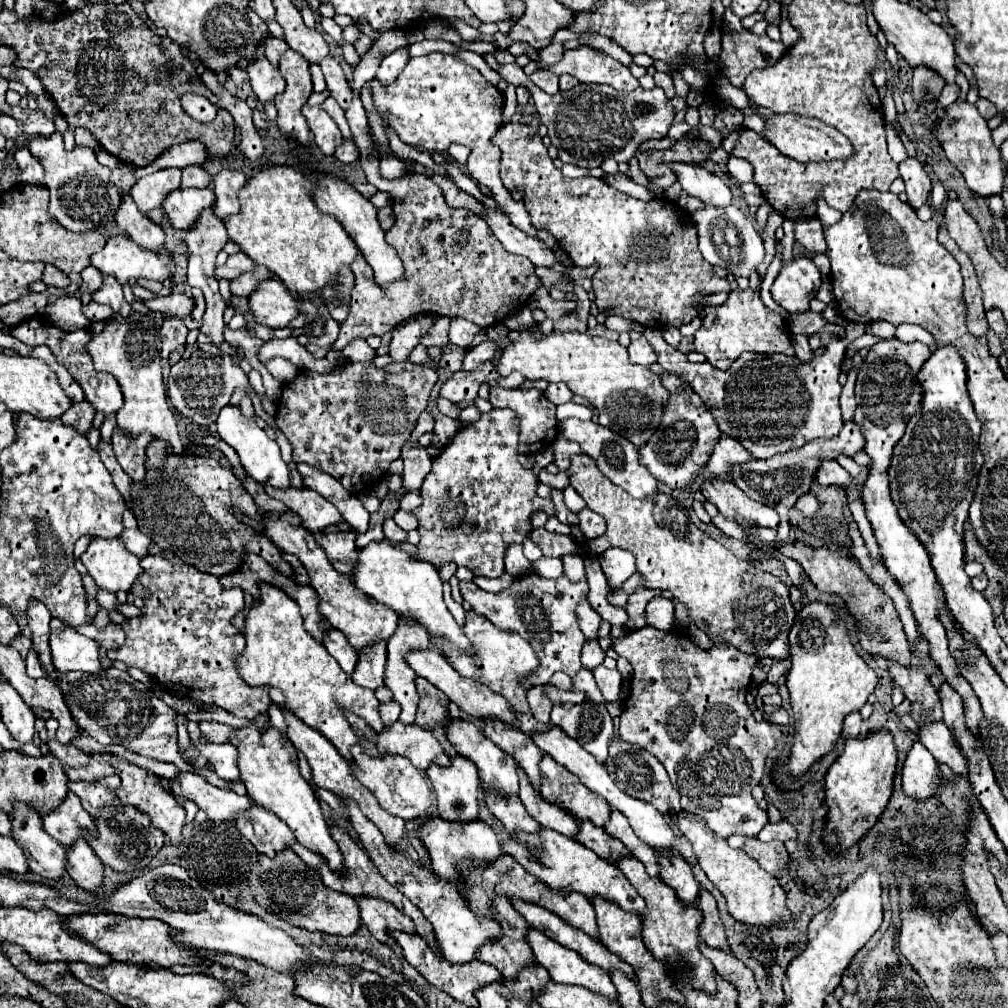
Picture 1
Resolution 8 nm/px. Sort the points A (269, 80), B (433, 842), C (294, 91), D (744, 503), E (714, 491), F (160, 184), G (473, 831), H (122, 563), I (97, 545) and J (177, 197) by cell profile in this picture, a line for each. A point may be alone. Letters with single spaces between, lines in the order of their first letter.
A
B G
C
D E
F
H I
J

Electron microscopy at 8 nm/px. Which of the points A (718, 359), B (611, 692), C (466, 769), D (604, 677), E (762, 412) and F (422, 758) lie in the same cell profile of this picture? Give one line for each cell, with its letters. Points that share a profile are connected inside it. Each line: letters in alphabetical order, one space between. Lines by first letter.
A
B D
C
E
F

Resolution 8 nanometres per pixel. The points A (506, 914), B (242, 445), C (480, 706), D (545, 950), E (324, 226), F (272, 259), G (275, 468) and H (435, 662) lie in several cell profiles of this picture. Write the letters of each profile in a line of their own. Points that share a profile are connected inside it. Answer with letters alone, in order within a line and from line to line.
A
B G
C H
D
E F

